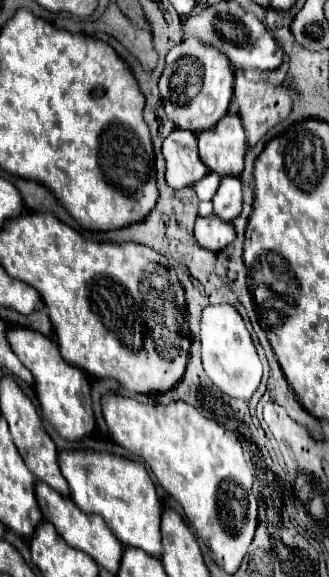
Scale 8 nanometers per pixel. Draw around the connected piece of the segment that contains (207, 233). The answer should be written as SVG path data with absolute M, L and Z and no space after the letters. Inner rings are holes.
M215 215L197 217L195 239L197 239L199 247L205 247L207 251L219 253L235 239L235 231L233 231L231 223L225 223L221 219L217 219Z

